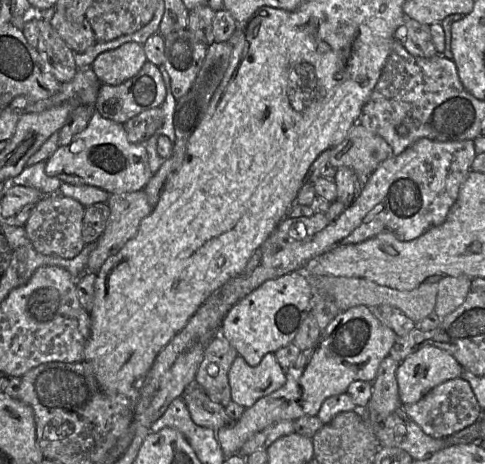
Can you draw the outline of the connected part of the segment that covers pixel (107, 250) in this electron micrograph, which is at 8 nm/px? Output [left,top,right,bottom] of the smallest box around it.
[86,190,152,274]

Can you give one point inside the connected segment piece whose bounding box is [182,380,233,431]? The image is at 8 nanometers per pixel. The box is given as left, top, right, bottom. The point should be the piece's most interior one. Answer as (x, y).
(204, 412)

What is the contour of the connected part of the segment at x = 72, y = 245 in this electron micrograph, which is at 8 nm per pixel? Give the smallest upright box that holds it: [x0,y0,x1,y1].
[25,192,85,259]

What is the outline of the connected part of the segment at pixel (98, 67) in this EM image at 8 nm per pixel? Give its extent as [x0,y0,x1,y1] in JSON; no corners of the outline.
[92,42,146,85]

